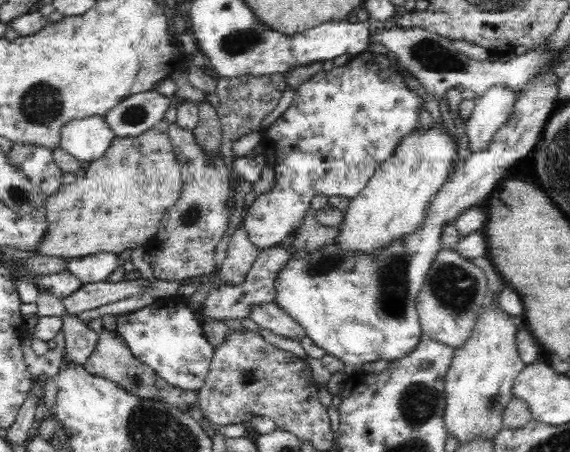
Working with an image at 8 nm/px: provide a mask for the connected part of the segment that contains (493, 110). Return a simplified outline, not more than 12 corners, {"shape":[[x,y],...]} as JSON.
{"shape":[[501,85],[476,101],[465,124],[470,154],[511,119],[516,95]]}

